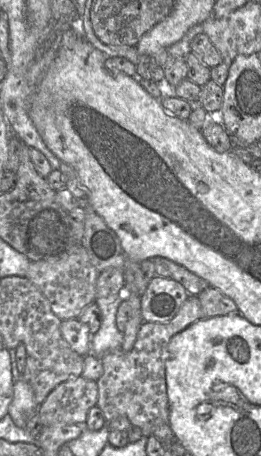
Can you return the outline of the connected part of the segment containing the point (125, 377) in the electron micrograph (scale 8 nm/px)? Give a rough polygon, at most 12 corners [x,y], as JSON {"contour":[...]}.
{"contour":[[195,295],[133,349],[102,356],[97,406],[149,437],[169,423],[171,338],[202,318]]}

